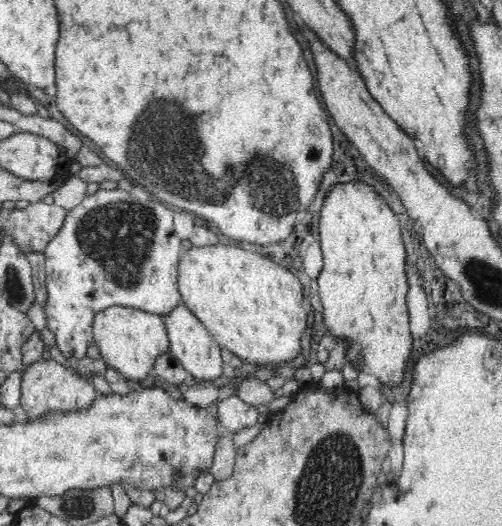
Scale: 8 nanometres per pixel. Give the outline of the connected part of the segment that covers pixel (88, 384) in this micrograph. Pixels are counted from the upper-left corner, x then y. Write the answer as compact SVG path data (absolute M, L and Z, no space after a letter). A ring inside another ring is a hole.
M41 359L22 371L22 388L20 388L20 405L29 418L37 418L52 412L78 412L90 408L90 404L100 394L90 380L75 370L65 368L61 363Z

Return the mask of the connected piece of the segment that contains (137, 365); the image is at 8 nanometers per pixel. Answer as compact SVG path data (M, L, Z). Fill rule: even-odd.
M115 305L96 312L92 322L92 335L93 342L100 349L102 360L107 367L118 370L121 378L125 378L134 385L146 378L157 357L168 353L170 349L163 316L137 308Z

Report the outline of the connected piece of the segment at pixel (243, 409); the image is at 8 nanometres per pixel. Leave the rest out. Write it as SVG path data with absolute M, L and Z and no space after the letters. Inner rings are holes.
M238 395L225 397L215 411L221 430L230 435L246 426L254 426L258 415L256 407L242 401Z

